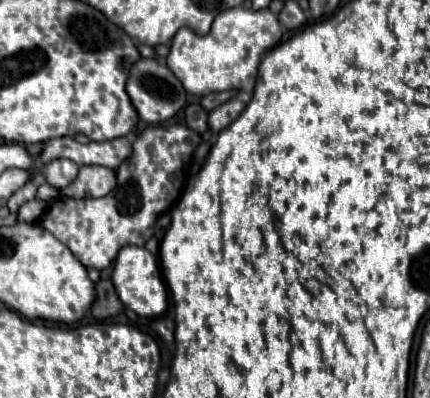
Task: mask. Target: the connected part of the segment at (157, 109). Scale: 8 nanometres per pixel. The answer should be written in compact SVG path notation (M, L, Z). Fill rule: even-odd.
M140 57L136 63L132 63L128 71L128 81L126 81L126 93L138 113L138 117L146 123L162 123L170 119L174 113L178 113L186 105L186 91L182 83L168 71L168 65L158 59L144 59Z

